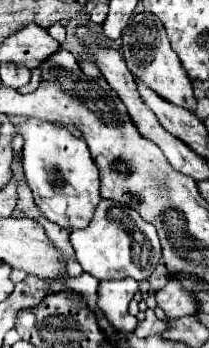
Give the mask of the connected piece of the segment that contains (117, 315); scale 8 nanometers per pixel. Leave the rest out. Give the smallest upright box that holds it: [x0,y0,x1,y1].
[98,277,140,331]

